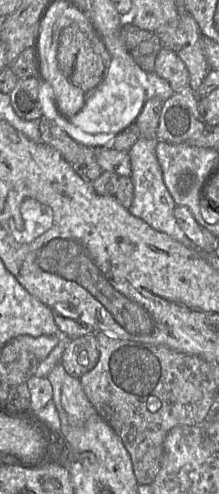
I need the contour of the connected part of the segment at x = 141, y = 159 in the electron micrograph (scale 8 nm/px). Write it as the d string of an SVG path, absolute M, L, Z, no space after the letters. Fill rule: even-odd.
M140 137L129 151L131 162L131 181L134 186L134 197L129 212L133 216L142 219L154 230L170 236L183 244L188 249L199 251L196 245L185 235L174 218L175 201L170 195L162 175L162 169L156 156L157 138L147 139Z

